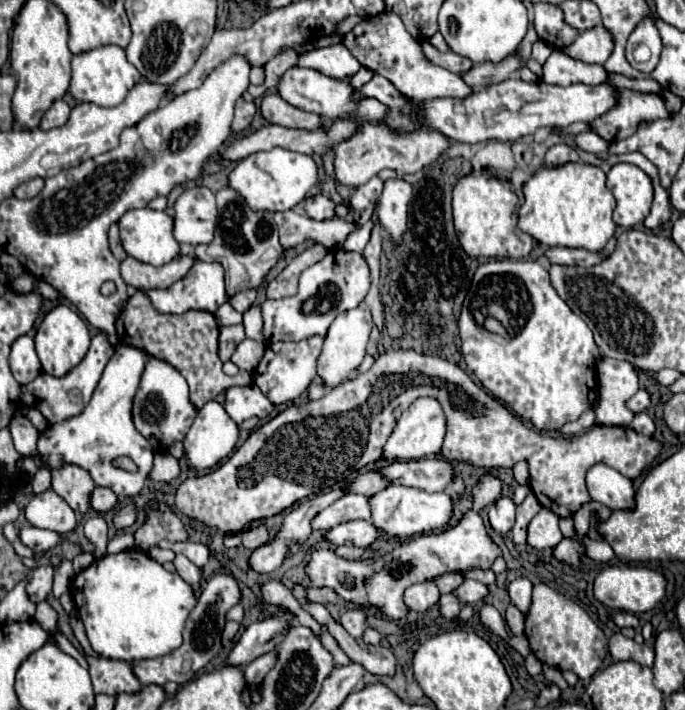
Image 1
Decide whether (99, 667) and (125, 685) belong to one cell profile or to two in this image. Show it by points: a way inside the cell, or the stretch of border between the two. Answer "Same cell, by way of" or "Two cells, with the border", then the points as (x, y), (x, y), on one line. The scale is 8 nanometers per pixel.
Same cell, by way of (107, 675), (114, 681)

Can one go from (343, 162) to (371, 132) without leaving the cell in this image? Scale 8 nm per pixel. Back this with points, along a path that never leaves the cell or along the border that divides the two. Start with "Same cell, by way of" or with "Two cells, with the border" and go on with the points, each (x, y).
Same cell, by way of (357, 151)

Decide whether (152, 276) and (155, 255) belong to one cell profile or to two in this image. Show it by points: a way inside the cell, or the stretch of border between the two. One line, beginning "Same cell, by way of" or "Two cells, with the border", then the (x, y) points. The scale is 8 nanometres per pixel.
Two cells, with the border (129, 256), (142, 261), (142, 263), (161, 267), (166, 265), (166, 263), (170, 263), (172, 259), (175, 259), (183, 252)

